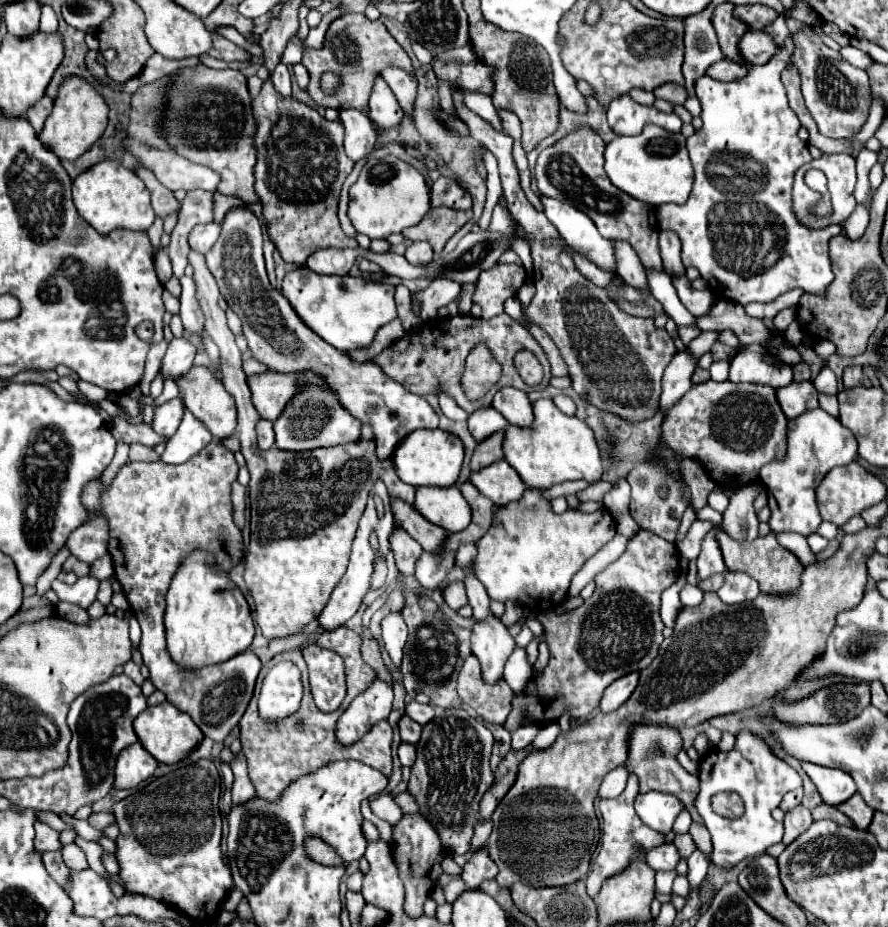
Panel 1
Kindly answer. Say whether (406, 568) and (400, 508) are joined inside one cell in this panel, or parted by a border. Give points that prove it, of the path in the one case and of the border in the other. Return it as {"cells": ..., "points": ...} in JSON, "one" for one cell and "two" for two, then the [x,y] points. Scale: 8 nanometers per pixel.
{"cells":"two","points":[[400,527],[410,537],[413,537],[420,543],[423,551]]}

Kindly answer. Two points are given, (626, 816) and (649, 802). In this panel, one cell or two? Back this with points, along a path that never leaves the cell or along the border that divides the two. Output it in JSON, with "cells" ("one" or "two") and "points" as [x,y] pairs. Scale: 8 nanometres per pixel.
{"cells":"two","points":[[639,794],[634,803],[638,817],[648,827],[665,836]]}

